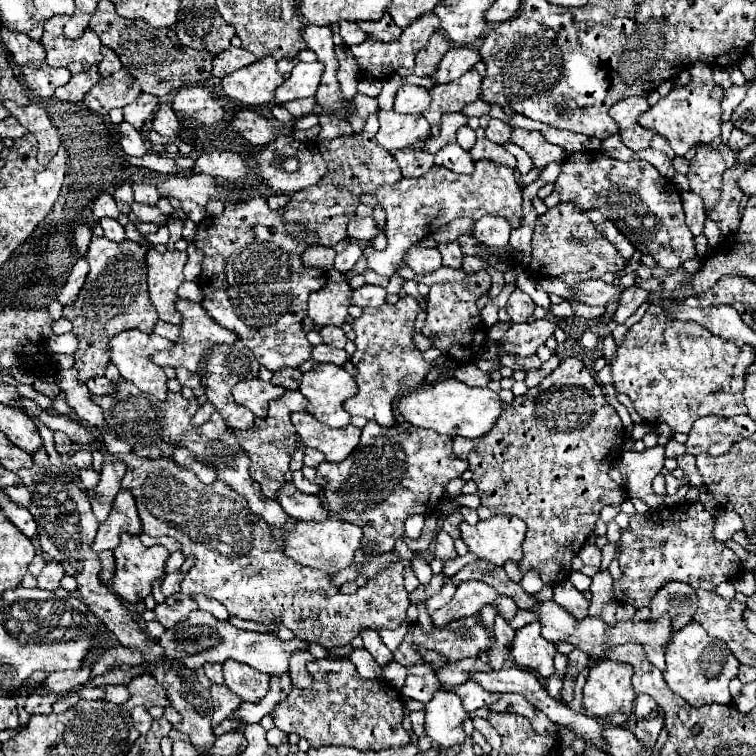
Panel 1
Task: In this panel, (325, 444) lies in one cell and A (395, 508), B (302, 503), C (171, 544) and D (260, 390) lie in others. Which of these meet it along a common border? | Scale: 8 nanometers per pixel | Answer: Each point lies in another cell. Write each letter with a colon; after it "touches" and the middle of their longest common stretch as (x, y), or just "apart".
A: touches (349, 453)
B: apart
C: apart
D: apart

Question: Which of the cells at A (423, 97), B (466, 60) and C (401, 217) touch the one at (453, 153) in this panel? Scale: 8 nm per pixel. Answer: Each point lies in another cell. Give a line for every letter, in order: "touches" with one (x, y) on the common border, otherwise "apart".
A: apart
B: apart
C: touches (456, 172)

